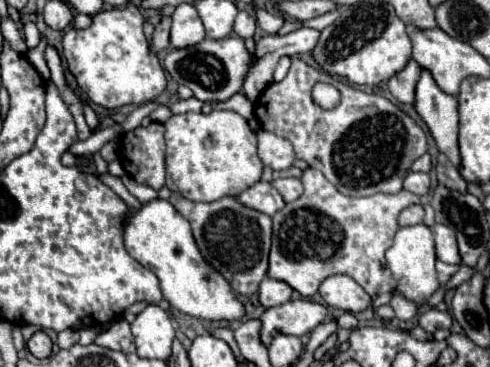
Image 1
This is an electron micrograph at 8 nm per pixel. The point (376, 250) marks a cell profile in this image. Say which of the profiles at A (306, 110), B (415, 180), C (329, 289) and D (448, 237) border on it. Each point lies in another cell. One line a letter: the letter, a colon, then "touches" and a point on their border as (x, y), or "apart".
A: touches (339, 190)
B: touches (412, 192)
C: touches (351, 278)
D: apart

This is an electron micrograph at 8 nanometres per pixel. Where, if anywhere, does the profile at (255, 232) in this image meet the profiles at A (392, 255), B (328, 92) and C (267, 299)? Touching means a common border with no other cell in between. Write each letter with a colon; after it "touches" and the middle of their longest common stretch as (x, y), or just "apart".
A: apart
B: apart
C: touches (259, 285)

